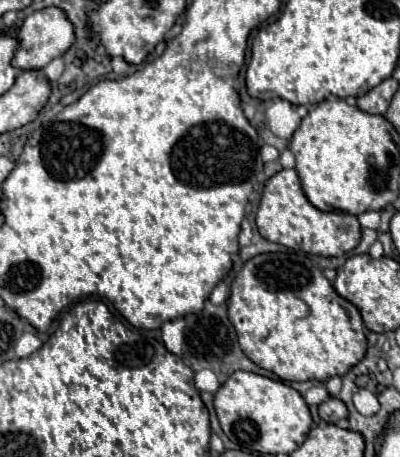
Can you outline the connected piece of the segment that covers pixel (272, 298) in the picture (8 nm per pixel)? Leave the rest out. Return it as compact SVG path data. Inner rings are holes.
M288 250L274 254L258 254L250 258L232 282L228 300L228 318L232 320L242 352L260 368L274 372L282 380L320 380L326 382L332 376L344 376L366 354L364 322L358 308L344 300L322 270L308 258L306 252Z

